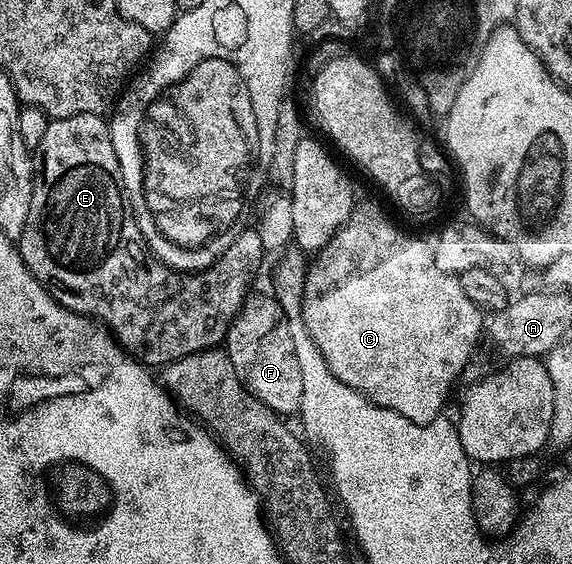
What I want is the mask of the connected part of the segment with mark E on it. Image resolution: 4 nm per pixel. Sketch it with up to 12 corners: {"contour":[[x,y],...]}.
{"contour":[[108,121],[35,147],[23,264],[150,368],[220,347],[265,262],[154,258]]}

